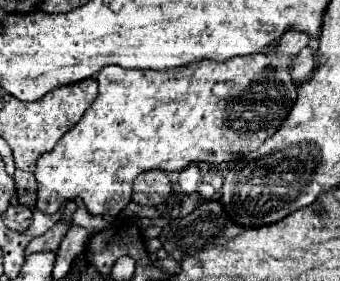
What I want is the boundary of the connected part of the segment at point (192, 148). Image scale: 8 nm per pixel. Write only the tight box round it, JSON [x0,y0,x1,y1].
[37,32,309,216]

